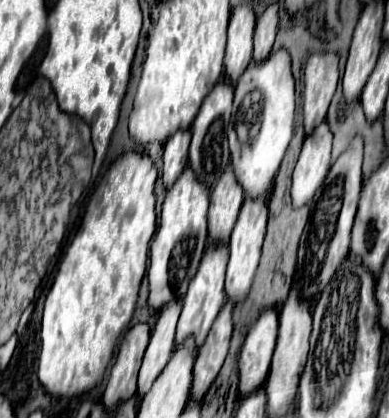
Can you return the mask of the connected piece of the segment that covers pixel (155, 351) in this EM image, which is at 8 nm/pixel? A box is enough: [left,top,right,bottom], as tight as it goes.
[137,301,181,397]

